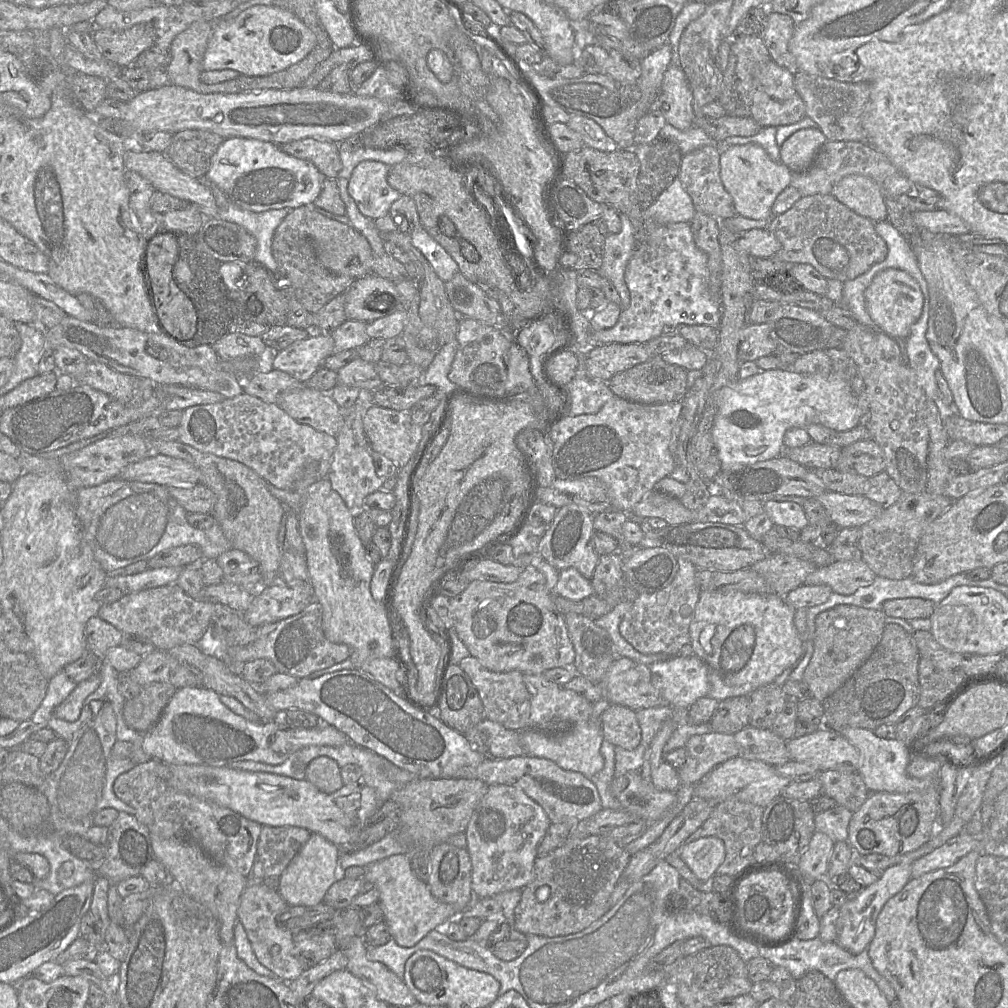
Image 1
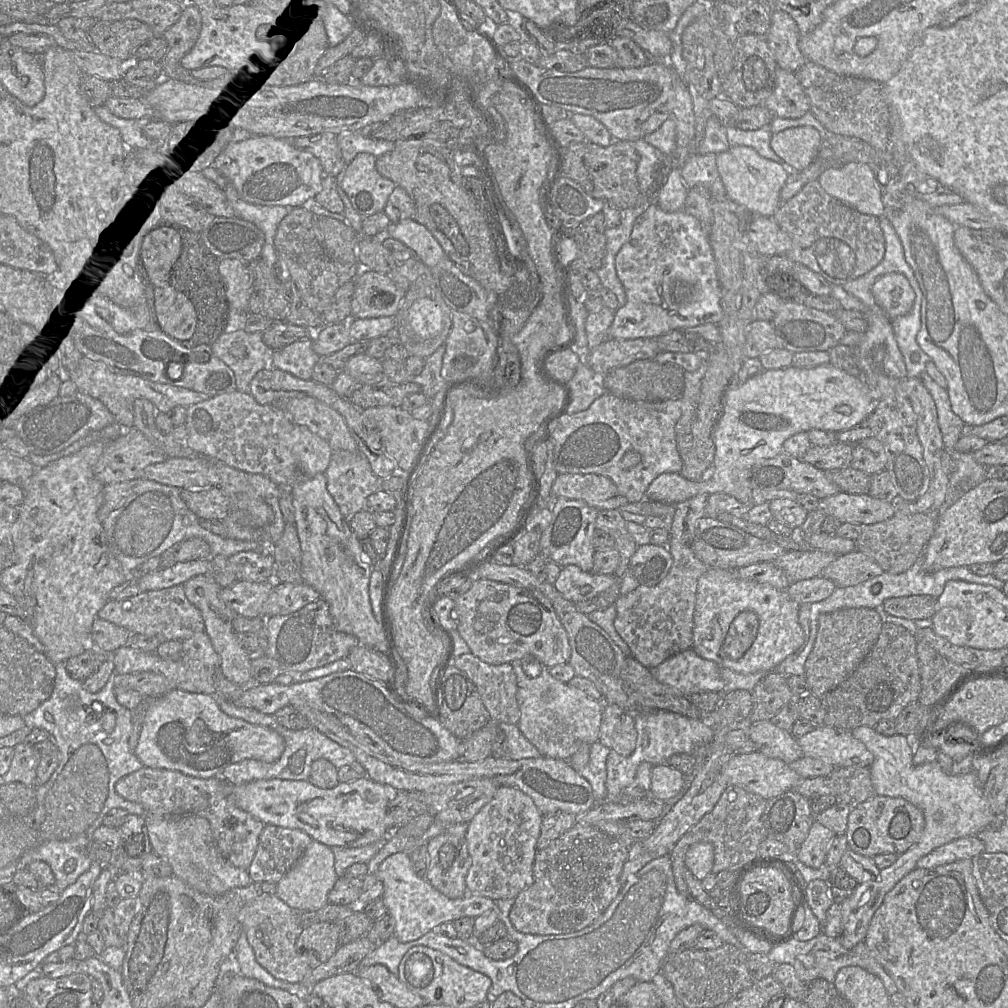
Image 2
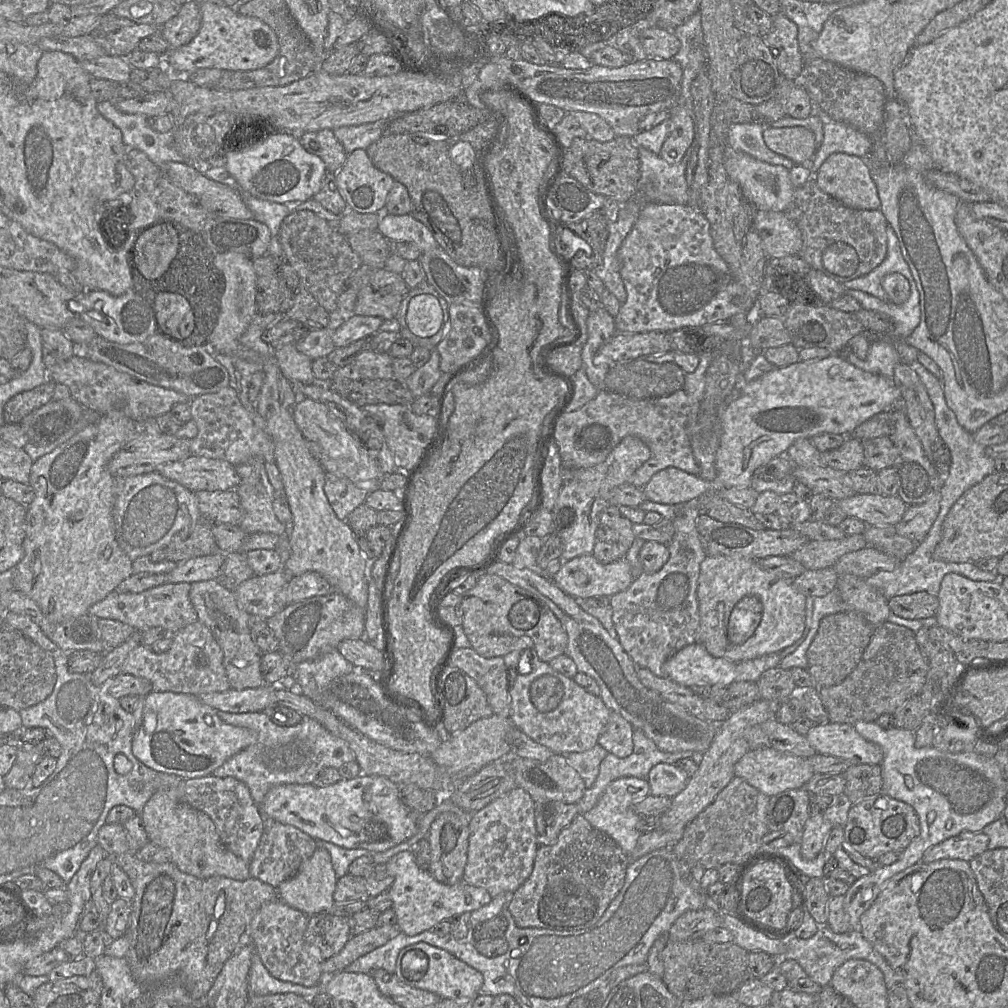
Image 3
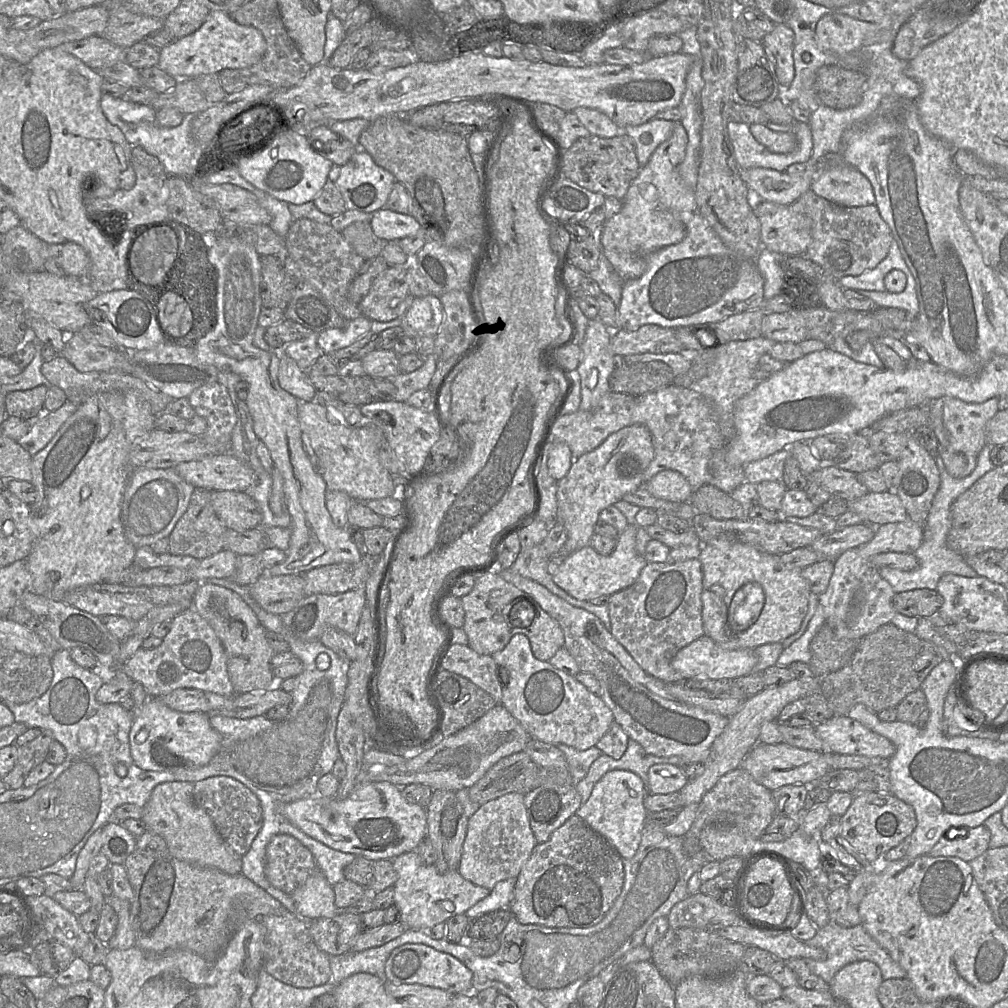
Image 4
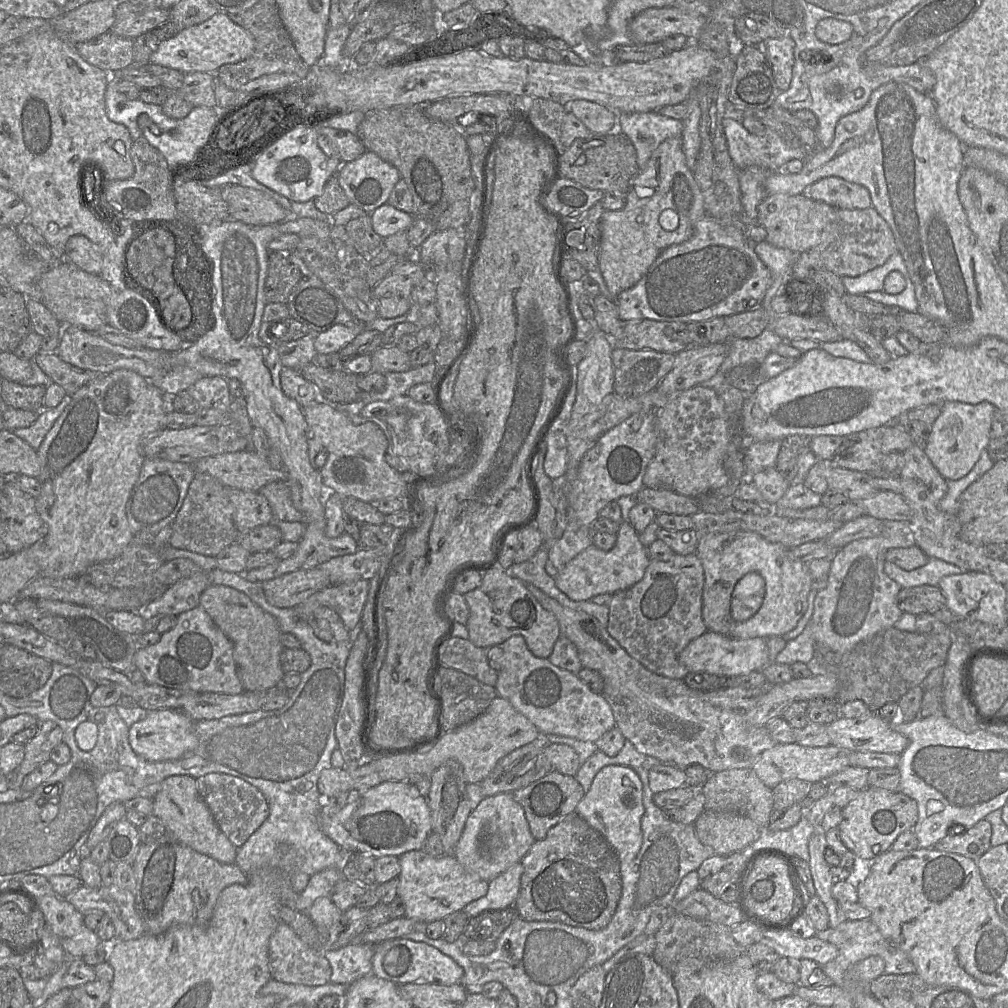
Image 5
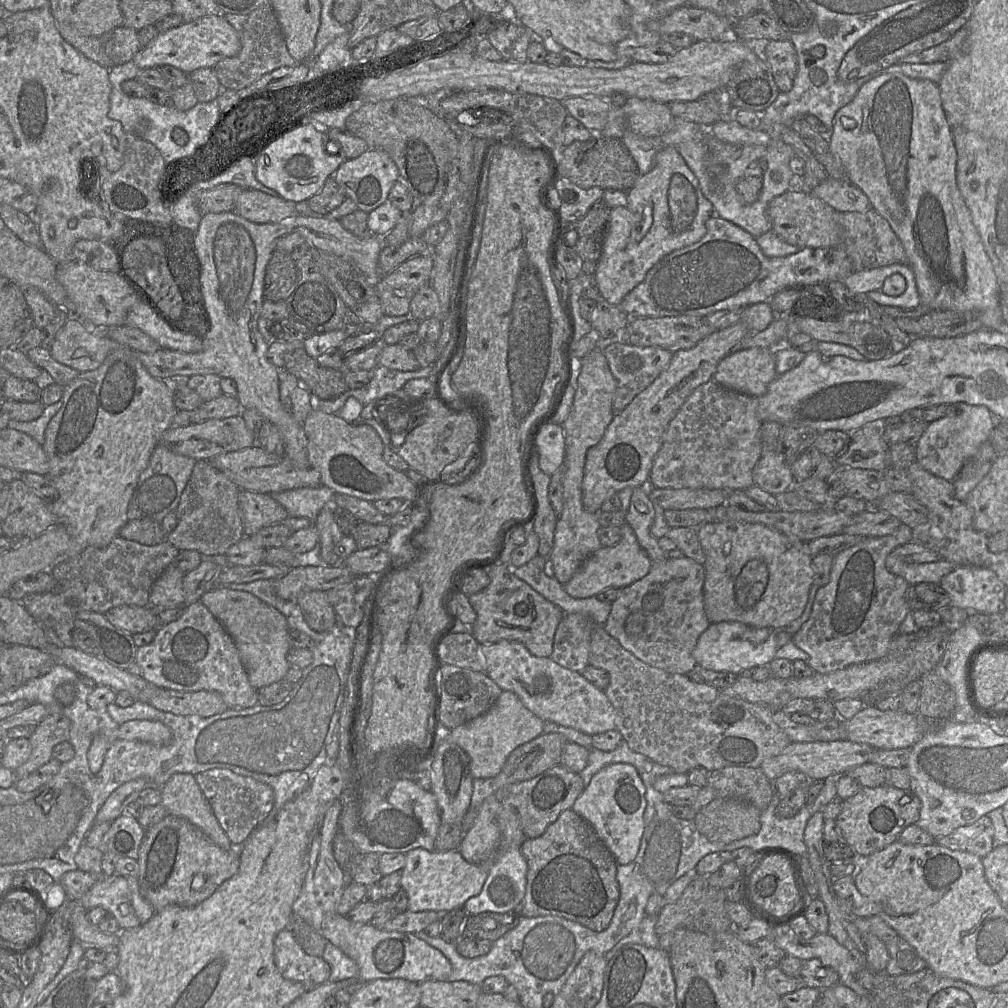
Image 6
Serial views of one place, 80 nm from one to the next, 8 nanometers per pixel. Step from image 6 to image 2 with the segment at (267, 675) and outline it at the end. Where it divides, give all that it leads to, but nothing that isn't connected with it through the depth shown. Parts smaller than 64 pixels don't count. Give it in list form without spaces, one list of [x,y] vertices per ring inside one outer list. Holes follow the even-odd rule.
[[[197,575],[183,584],[185,596],[197,607],[203,617],[205,632],[209,636],[213,648],[220,657],[220,668],[225,677],[234,684],[249,689],[254,685],[251,675],[251,654],[239,643],[232,627],[237,615],[220,598],[222,587],[210,575]]]

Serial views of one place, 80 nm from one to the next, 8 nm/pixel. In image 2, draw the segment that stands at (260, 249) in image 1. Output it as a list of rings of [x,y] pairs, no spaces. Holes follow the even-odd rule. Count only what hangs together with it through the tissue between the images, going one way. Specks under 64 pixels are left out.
[[[210,168],[204,172],[206,177],[220,187],[231,205],[234,216],[256,225],[265,236],[261,257],[268,265],[274,266],[278,255],[274,246],[274,239],[278,225],[282,219],[295,207],[293,206],[264,206],[243,201],[232,183],[218,171]]]

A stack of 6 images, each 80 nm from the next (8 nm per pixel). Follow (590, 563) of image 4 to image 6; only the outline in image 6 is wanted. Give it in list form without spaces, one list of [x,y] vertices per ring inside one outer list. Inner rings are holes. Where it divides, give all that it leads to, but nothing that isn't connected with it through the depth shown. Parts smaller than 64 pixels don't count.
[[[627,523],[620,528],[621,539],[616,545],[598,549],[583,562],[572,578],[563,584],[567,594],[577,599],[589,598],[608,588],[625,588],[648,574],[652,560],[640,546],[633,528]]]

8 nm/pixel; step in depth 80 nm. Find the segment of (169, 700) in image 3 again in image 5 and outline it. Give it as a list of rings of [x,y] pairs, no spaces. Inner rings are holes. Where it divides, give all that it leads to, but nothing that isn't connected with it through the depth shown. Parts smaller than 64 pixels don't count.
[[[150,710],[147,716],[129,726],[128,740],[133,751],[150,762],[181,759],[198,744],[195,721],[179,710]]]

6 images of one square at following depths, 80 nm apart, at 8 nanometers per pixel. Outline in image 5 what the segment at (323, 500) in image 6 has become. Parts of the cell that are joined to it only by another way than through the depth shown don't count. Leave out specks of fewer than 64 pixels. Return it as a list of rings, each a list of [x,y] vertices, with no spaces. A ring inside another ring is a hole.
[[[276,481],[262,487],[260,492],[269,502],[274,520],[303,522],[303,514],[298,511],[291,500],[290,488],[286,481]]]

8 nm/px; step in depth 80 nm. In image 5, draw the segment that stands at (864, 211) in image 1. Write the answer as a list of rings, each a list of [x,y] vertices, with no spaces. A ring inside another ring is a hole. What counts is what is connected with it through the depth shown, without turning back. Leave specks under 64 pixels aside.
[[[835,176],[815,182],[808,187],[806,195],[814,201],[840,209],[866,209],[872,206],[867,188]]]

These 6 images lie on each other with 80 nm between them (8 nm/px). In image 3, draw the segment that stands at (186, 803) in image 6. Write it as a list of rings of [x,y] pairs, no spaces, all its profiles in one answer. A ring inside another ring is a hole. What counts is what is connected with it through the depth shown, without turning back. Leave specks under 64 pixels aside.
[[[158,789],[141,812],[149,840],[167,850],[171,861],[182,871],[198,878],[224,876],[235,880],[250,878],[248,863],[229,851],[217,833],[211,818],[204,812],[172,799]]]

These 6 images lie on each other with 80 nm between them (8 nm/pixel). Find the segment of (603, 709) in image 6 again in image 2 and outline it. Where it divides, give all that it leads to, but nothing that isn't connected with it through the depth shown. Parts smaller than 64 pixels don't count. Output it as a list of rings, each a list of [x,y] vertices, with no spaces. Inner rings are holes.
[[[525,656],[510,664],[517,678],[517,702],[520,709],[520,719],[517,726],[542,756],[568,760],[582,744],[592,745],[599,741],[604,707],[602,700],[593,699],[569,683],[557,680],[549,673],[549,667],[541,664],[533,656]]]

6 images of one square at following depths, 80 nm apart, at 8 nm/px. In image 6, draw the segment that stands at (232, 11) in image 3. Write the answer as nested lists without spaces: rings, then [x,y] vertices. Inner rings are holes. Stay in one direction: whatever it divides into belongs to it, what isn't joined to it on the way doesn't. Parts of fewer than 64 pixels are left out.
[[[213,15],[158,33],[146,48],[135,54],[132,62],[139,69],[170,65],[190,74],[200,68],[213,68],[221,60],[237,56],[240,50],[241,42],[237,31],[223,15]]]

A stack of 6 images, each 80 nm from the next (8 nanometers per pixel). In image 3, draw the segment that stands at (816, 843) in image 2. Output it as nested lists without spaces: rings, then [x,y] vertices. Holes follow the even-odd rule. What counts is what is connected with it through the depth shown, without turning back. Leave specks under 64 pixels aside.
[[[822,813],[809,816],[799,841],[803,858],[812,860],[824,850],[826,837],[832,827]]]

